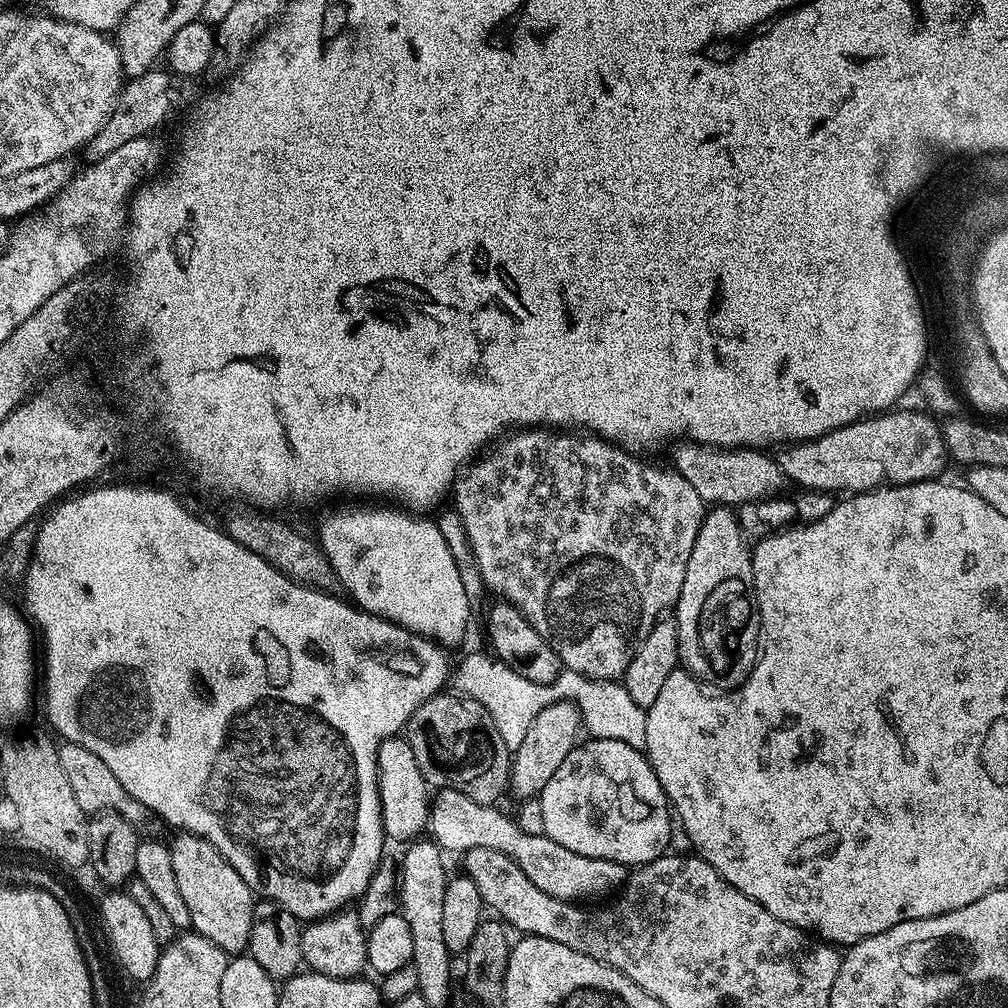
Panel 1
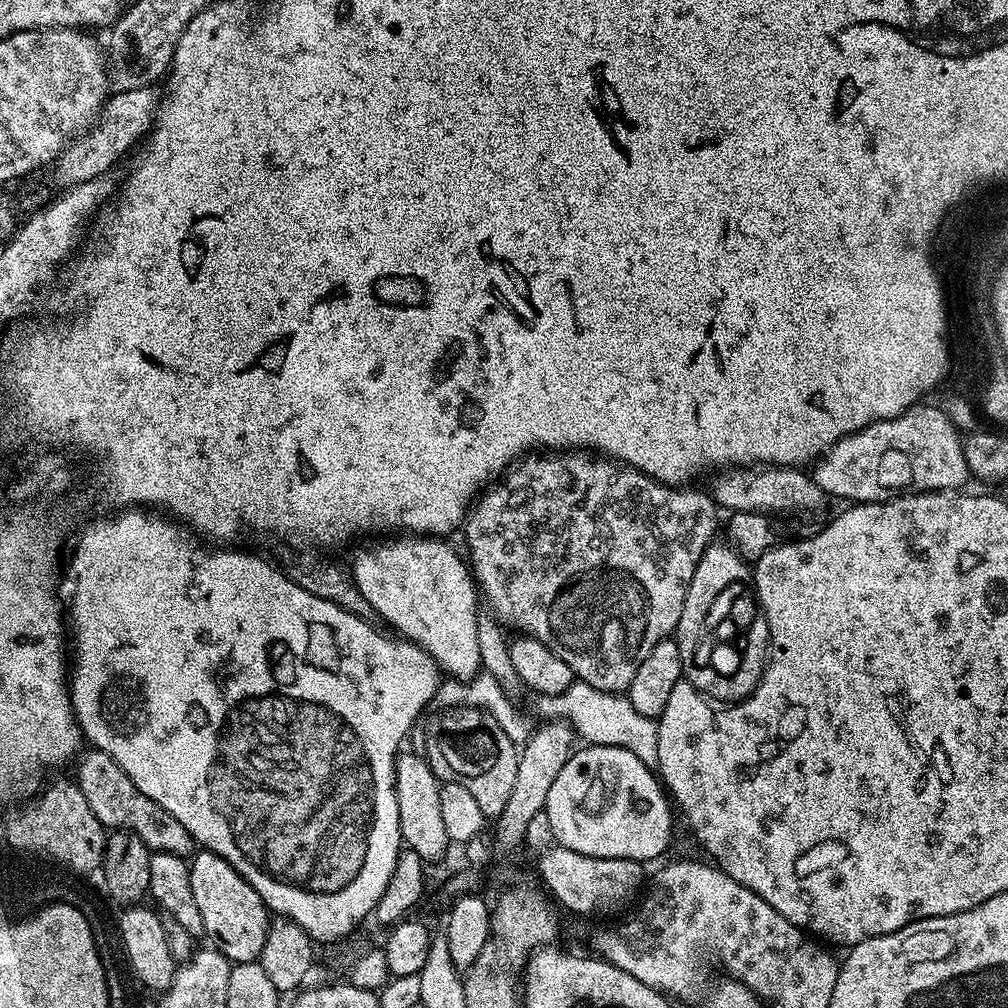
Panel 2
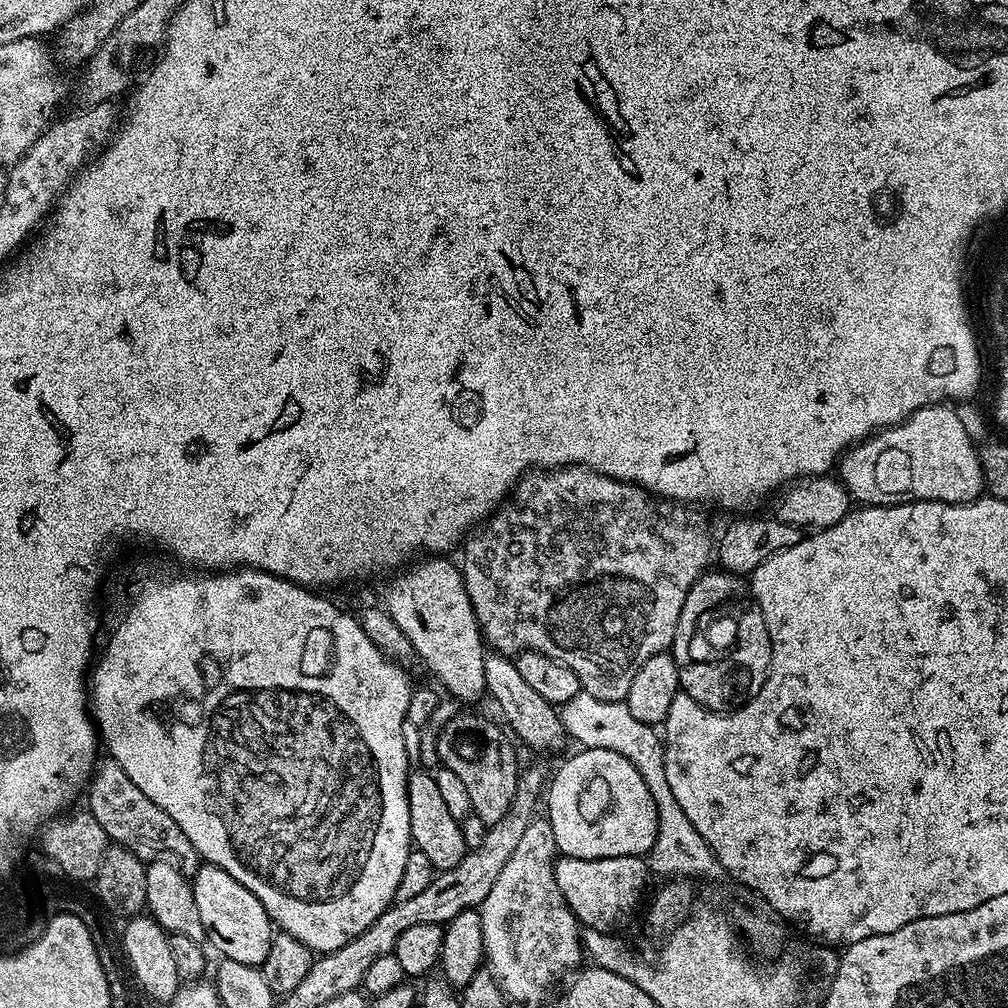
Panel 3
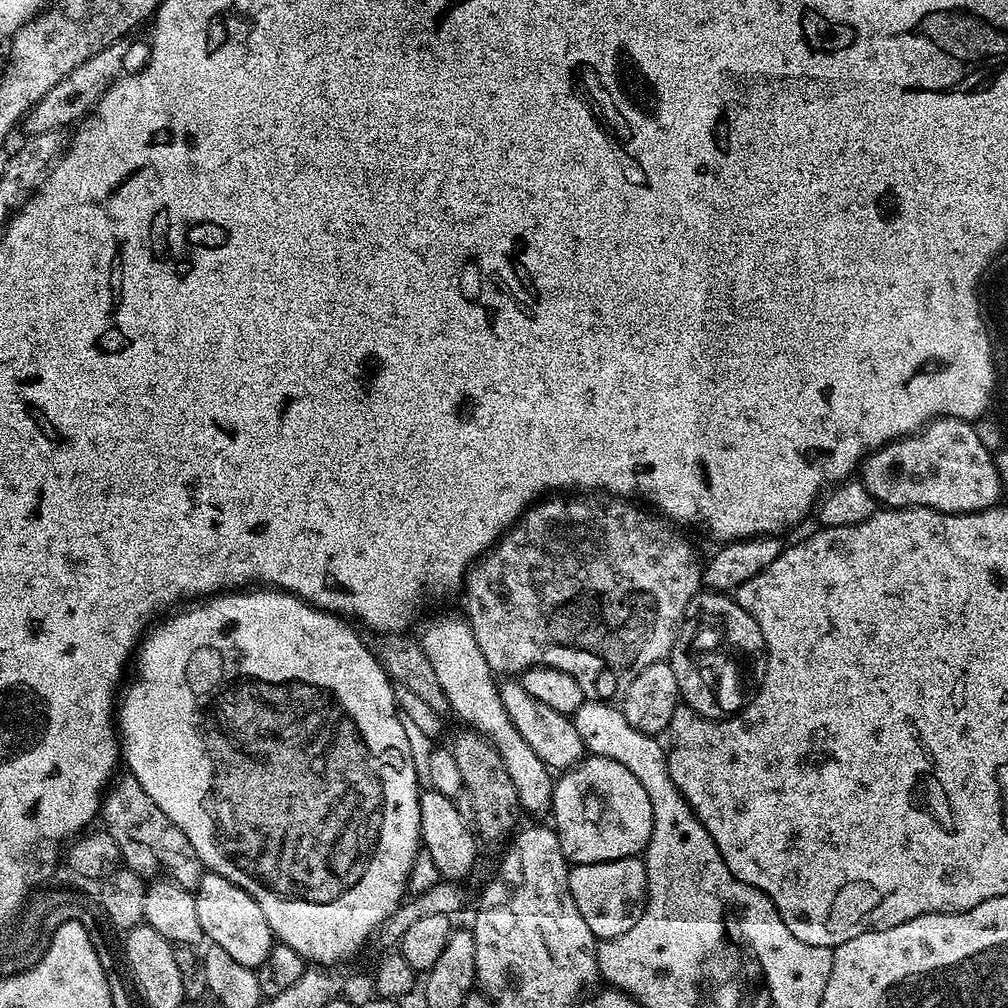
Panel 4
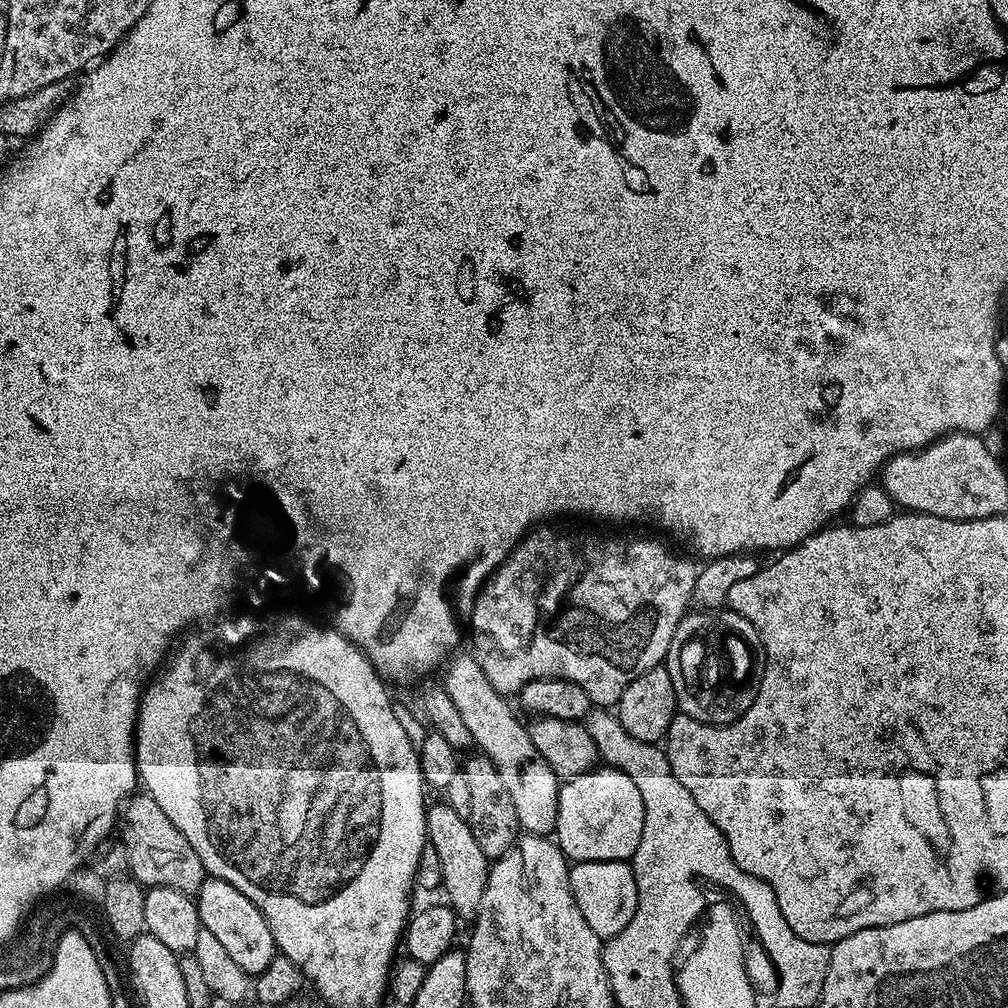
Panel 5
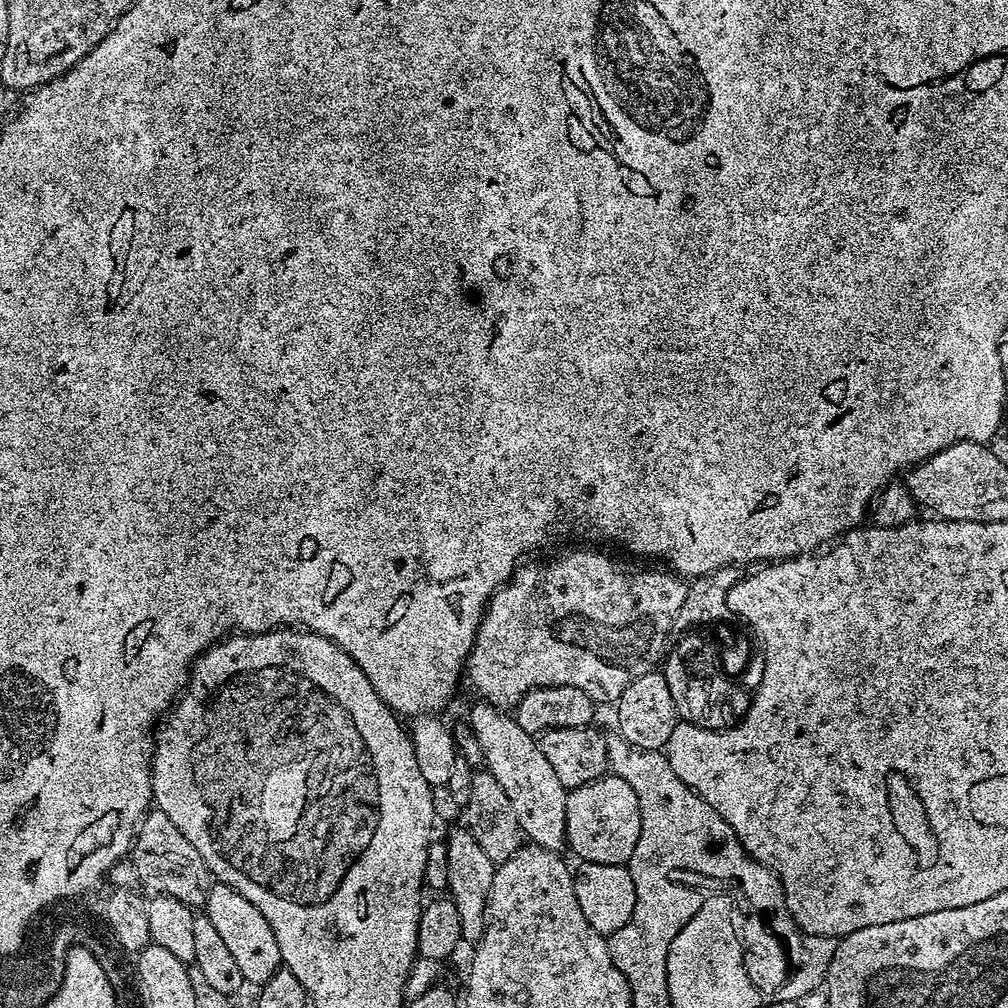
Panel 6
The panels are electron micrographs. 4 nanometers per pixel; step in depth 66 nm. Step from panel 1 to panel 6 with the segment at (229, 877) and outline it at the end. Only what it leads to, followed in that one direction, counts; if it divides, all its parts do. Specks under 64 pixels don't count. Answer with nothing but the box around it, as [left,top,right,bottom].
[203,883,281,985]

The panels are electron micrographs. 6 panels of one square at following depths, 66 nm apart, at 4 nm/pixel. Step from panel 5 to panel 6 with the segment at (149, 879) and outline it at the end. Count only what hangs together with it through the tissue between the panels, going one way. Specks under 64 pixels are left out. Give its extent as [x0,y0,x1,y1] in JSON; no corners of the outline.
[130,810,214,910]

